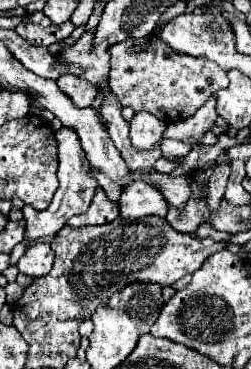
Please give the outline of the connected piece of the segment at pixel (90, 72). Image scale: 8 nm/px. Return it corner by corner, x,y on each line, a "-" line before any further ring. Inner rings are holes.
84,31
84,35
80,37
80,41
70,47
66,53
58,55
58,59
68,61
70,65
80,65
84,67
84,79
98,85
98,81
108,77
110,65
108,65
108,41
102,43
94,43
94,31

